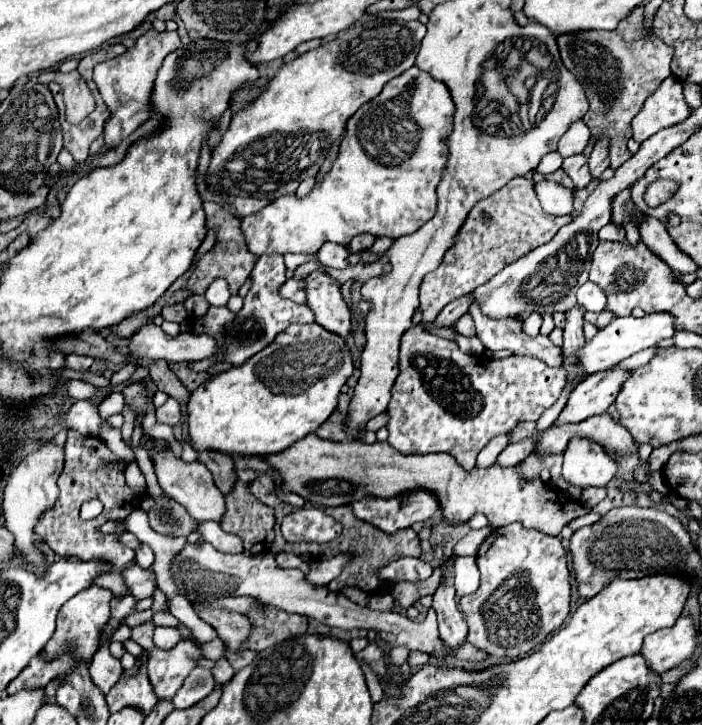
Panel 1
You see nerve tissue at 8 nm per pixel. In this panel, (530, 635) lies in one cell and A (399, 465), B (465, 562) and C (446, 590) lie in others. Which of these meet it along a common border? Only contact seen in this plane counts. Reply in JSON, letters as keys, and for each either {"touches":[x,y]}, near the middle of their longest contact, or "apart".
{"A":{"touches":[527,527]},"B":{"touches":[479,578]},"C":{"touches":[464,620]}}

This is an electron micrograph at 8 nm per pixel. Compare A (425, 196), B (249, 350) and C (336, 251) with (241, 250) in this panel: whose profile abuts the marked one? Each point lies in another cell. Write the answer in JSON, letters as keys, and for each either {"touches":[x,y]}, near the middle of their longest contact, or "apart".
{"A":{"touches":[245,240]},"B":{"touches":[253,266]},"C":"apart"}

